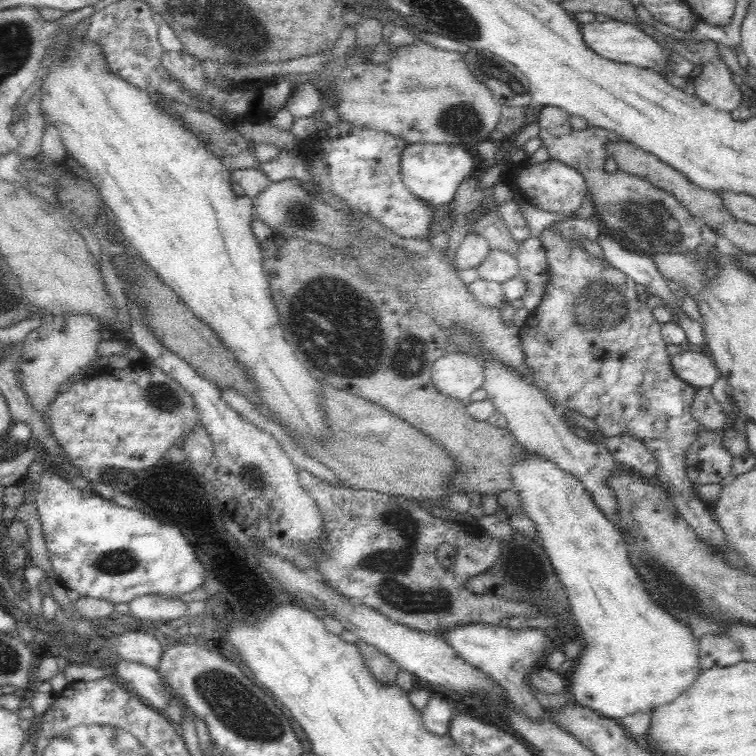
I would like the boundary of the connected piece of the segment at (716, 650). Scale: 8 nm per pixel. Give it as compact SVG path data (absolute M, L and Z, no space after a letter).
M707 635L698 641L698 666L702 669L727 667L742 660L737 644L726 636Z

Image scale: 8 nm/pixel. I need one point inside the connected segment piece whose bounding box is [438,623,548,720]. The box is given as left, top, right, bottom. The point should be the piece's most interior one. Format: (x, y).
(508, 656)

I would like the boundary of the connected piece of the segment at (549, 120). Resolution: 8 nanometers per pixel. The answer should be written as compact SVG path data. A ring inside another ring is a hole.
M543 107L538 116L539 137L543 146L548 149L550 159L566 164L570 168L584 175L586 179L586 189L590 194L594 206L594 215L603 226L603 230L614 234L618 240L625 242L626 247L634 250L644 251L650 254L674 254L685 252L694 255L696 248L703 244L702 233L700 232L700 222L693 214L675 197L664 190L656 188L647 180L628 174L620 169L608 173L604 171L606 160L606 146L608 142L608 131L603 128L589 126L583 130L576 130L568 121L569 112L558 107Z

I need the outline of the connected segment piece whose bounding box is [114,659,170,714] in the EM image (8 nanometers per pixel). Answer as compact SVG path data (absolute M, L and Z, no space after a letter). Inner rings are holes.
M130 659L115 660L114 668L114 677L132 694L136 694L153 709L166 714L165 708L170 695L162 689L165 683L161 680L157 668Z

